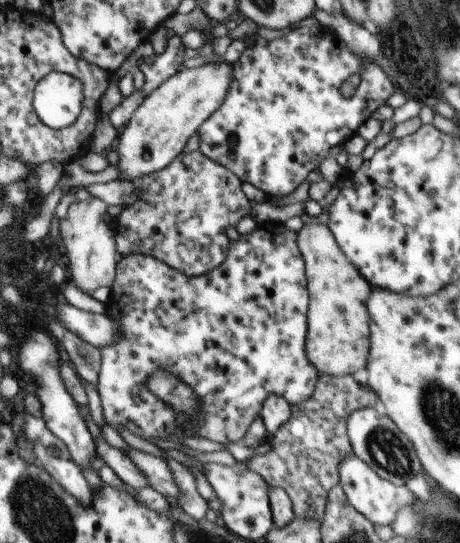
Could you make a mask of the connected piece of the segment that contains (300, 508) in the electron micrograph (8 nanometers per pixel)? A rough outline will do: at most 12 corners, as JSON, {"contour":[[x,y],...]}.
{"contour":[[352,375],[313,394],[245,460],[294,517],[324,518],[345,420],[376,397]]}

